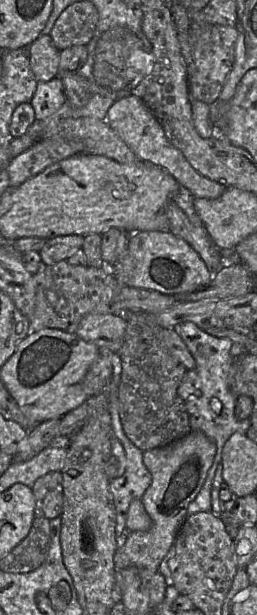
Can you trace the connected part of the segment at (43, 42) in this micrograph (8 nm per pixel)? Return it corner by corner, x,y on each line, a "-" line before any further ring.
49,34
40,35
30,45
30,68
37,80
49,81
58,76
60,51

